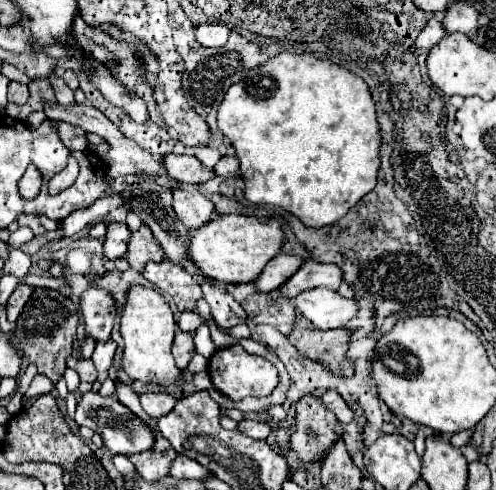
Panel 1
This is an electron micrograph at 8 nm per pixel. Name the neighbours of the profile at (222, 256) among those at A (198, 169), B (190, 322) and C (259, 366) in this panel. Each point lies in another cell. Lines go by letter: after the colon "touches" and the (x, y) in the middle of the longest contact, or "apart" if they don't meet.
A: apart
B: apart
C: apart

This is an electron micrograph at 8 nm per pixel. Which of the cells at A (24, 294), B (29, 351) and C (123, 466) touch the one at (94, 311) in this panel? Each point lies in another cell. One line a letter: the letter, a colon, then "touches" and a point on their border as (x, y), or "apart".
A: apart
B: touches (78, 309)
C: apart

